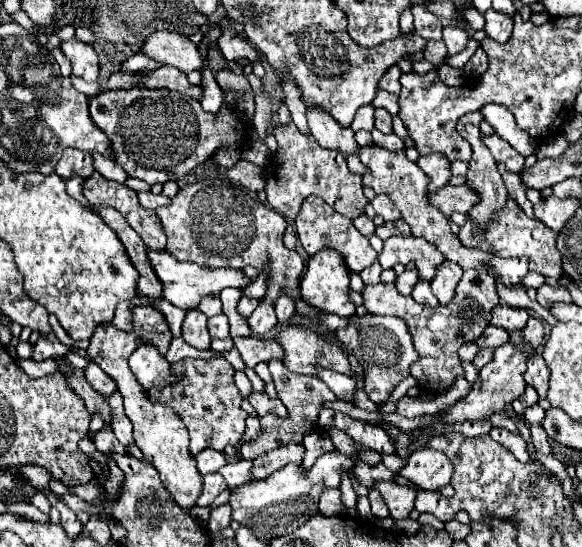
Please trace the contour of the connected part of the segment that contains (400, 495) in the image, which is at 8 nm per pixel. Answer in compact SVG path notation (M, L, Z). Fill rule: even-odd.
M380 482L374 488L382 492L386 504L390 508L390 516L394 520L408 518L410 512L414 510L414 500L416 500L416 490L414 488L400 486L396 482Z

